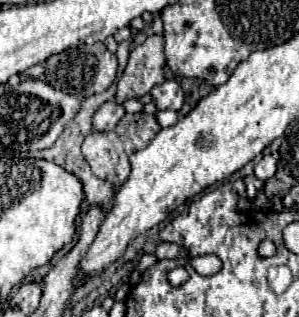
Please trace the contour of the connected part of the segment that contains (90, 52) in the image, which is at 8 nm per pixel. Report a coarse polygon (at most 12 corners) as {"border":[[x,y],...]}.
{"border":[[103,42],[45,62],[47,82],[71,96],[107,90],[117,58]]}

